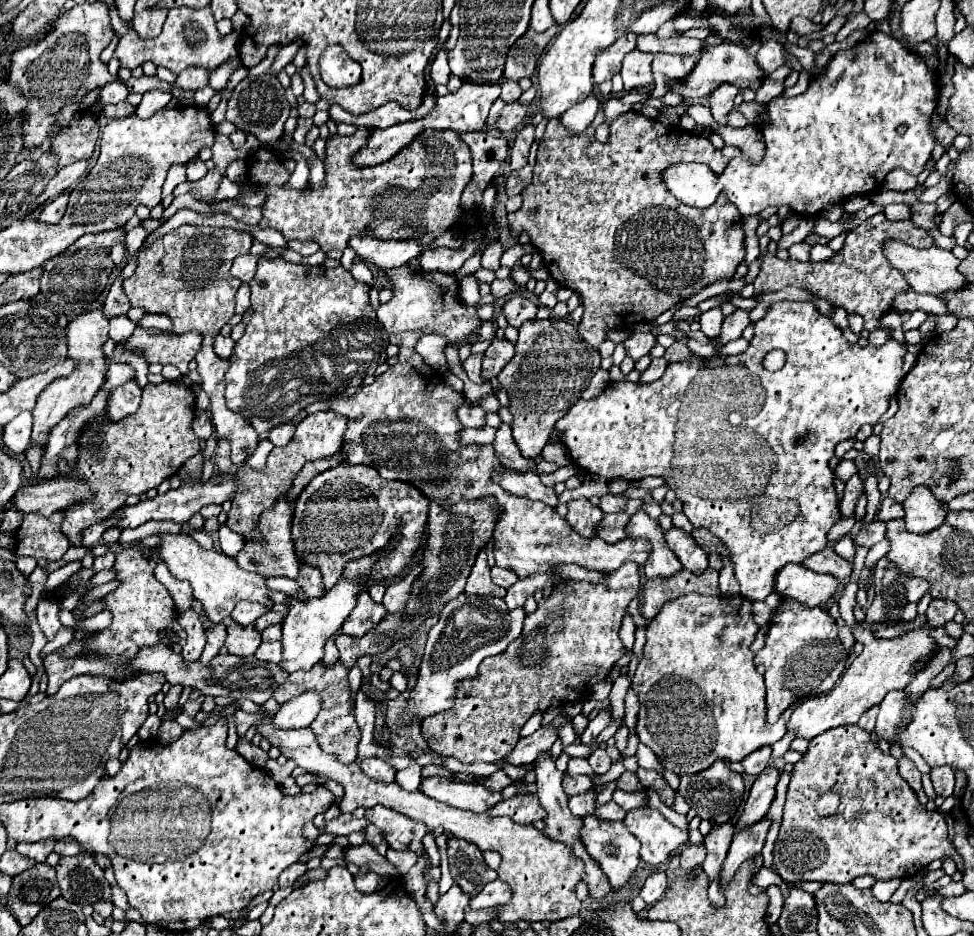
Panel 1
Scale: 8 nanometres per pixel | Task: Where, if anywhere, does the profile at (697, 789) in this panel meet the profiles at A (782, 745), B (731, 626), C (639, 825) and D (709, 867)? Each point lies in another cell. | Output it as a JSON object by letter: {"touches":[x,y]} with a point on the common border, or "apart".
{"A":"apart","B":{"touches":[703,769]},"C":"apart","D":{"touches":[722,823]}}

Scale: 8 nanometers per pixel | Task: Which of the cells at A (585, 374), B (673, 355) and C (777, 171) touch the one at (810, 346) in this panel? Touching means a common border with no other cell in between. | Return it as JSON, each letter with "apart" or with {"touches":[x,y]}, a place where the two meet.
{"A":{"touches":[567,412]},"B":{"touches":[680,361]},"C":"apart"}

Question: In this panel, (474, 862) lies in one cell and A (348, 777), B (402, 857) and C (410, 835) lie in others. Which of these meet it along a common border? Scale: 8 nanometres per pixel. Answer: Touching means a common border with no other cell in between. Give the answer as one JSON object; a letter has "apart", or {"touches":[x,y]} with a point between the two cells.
{"A":{"touches":[468,841]},"B":"apart","C":"apart"}

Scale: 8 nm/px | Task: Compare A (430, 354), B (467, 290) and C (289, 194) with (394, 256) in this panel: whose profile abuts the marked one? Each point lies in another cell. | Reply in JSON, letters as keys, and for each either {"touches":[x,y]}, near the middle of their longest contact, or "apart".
{"A":"apart","B":"apart","C":{"touches":[380,239]}}

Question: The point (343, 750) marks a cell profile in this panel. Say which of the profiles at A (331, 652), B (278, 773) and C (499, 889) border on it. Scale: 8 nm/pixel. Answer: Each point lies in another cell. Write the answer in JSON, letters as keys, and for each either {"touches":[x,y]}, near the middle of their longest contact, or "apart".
{"A":{"touches":[330,665]},"B":"apart","C":"apart"}

